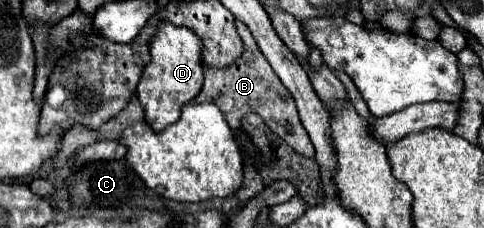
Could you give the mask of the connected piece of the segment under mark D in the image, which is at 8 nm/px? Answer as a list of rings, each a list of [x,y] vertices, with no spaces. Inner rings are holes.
[[[169,21],[157,23],[157,31],[151,37],[149,53],[151,61],[145,65],[141,81],[137,85],[137,97],[145,109],[145,119],[155,131],[163,131],[175,123],[181,115],[181,107],[187,105],[203,87],[203,59],[201,41],[193,31],[175,27]]]

